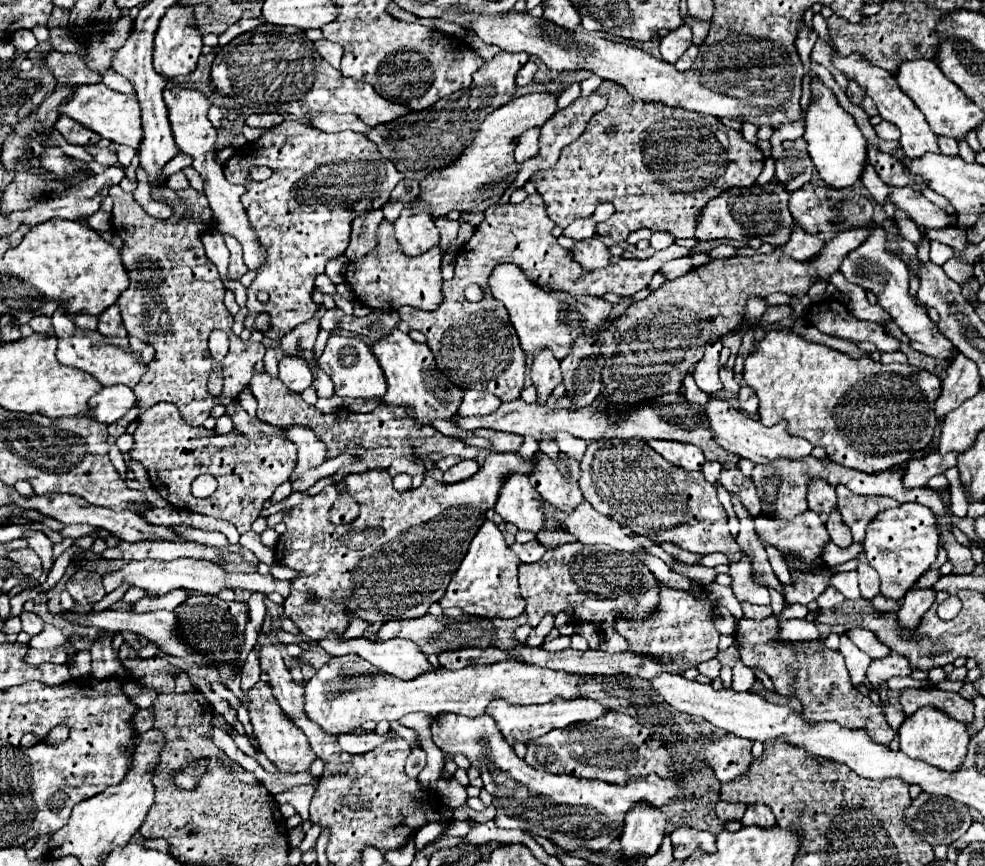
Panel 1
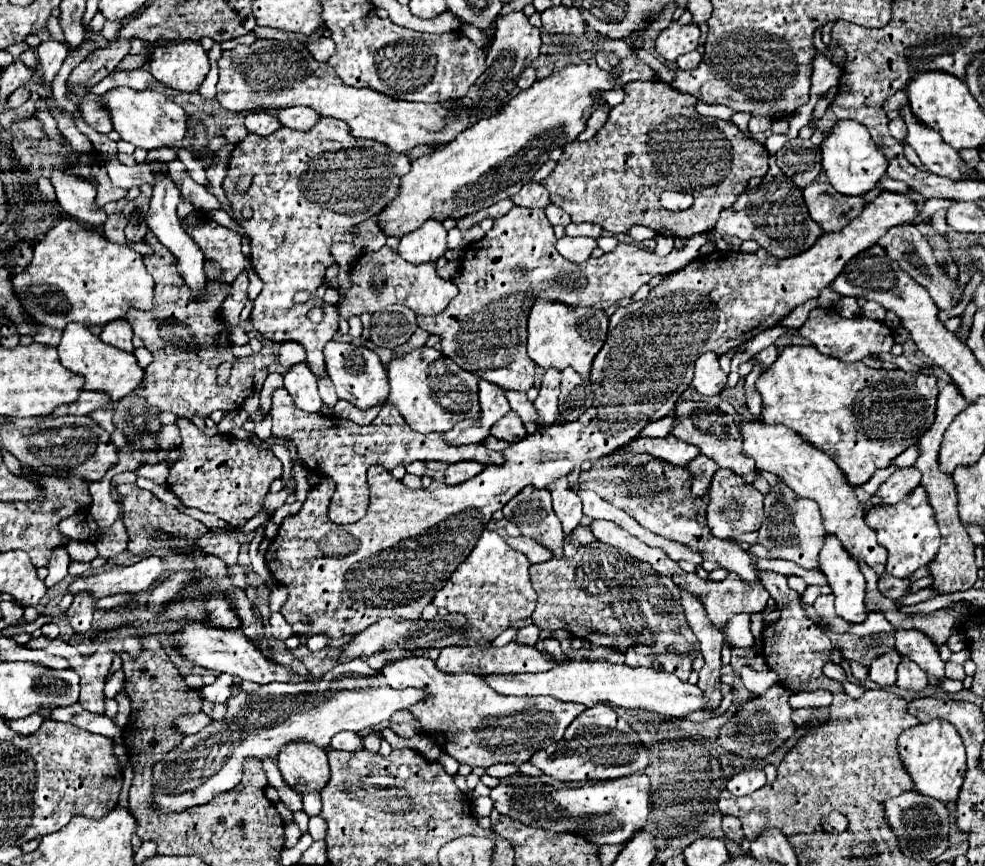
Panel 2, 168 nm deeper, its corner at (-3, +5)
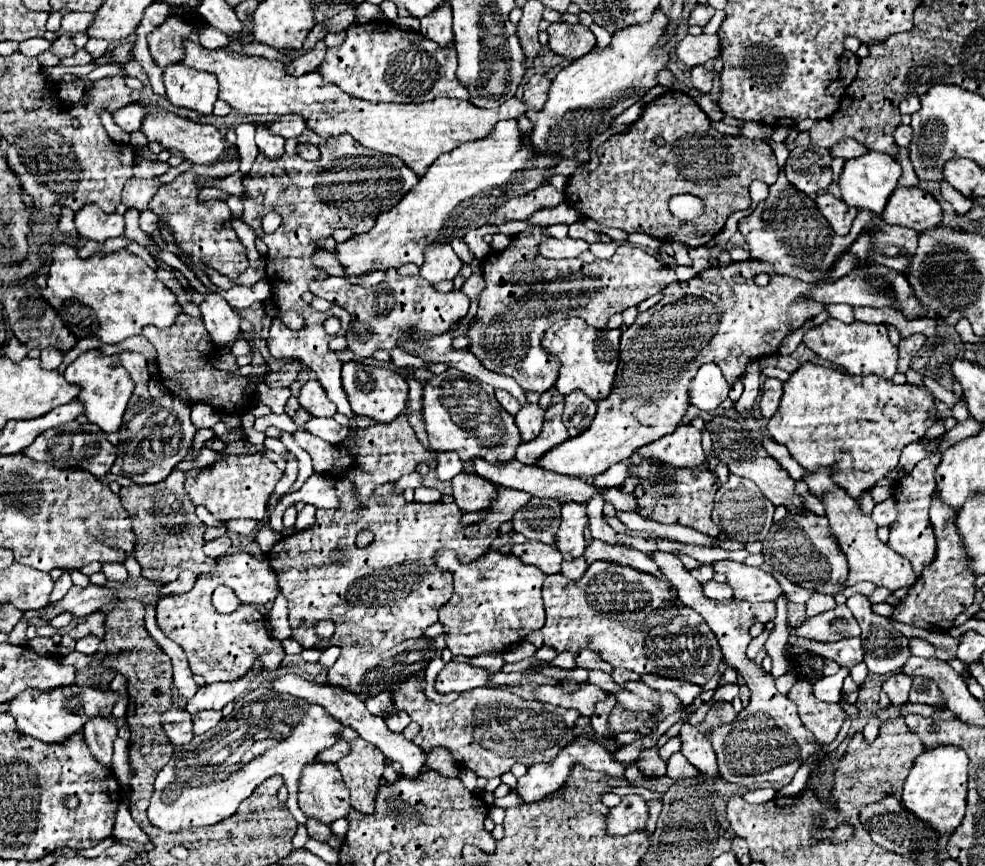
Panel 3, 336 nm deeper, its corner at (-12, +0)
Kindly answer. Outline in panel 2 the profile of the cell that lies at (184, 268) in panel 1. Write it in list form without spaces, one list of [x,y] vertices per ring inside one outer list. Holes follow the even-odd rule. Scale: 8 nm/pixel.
[[[146,231],[142,241],[152,247],[152,255],[144,255],[144,265],[154,277],[154,309],[130,309],[126,319],[130,321],[134,333],[144,341],[144,347],[150,349],[154,361],[144,369],[146,375],[142,379],[142,387],[138,387],[134,393],[140,395],[140,399],[144,399],[148,405],[158,407],[160,411],[170,411],[184,419],[192,419],[194,415],[208,419],[216,409],[240,409],[246,397],[254,391],[254,373],[274,361],[272,349],[264,345],[260,353],[250,357],[234,357],[230,351],[232,343],[228,327],[222,319],[218,319],[228,285],[220,283],[212,291],[206,287],[198,293],[198,297],[194,297],[192,289],[176,271],[174,255],[158,243],[152,231]],[[222,361],[232,361],[232,375],[226,387],[216,385],[216,367]]]

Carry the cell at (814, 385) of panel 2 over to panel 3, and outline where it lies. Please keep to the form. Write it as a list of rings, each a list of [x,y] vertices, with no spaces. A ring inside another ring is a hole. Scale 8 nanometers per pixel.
[[[811,362],[799,366],[791,378],[783,384],[783,400],[773,418],[769,418],[769,436],[779,444],[787,446],[789,454],[807,470],[817,472],[819,468],[831,468],[831,476],[851,498],[859,498],[871,490],[877,480],[897,468],[901,450],[925,436],[927,428],[933,426],[929,410],[933,408],[933,396],[925,388],[911,384],[897,386],[881,376],[851,376],[833,368],[815,366]]]

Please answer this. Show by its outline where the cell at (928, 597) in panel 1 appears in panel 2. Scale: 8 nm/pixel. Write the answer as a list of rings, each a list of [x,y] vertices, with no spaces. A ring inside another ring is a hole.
[[[896,629],[896,651],[900,655],[910,657],[916,661],[926,673],[928,673],[928,683],[936,685],[938,679],[944,677],[944,661],[940,659],[938,651],[934,649],[932,641],[928,639],[926,633],[918,629]]]

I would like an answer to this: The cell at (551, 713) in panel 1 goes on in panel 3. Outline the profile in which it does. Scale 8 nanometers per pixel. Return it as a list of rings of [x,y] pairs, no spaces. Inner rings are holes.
[[[411,676],[409,680],[401,682],[399,690],[393,694],[397,708],[405,710],[411,716],[411,720],[415,720],[421,726],[421,732],[413,738],[413,742],[425,752],[439,746],[447,748],[453,754],[453,758],[461,764],[461,768],[469,768],[477,776],[483,776],[483,778],[503,776],[517,762],[525,766],[533,766],[537,762],[553,760],[559,754],[559,750],[565,748],[573,740],[573,726],[575,726],[575,720],[579,718],[579,712],[575,710],[567,710],[567,708],[543,704],[543,702],[527,702],[503,688],[485,688],[485,686],[473,688],[469,692],[463,692],[461,698],[457,698],[449,706],[429,700],[423,694],[423,688],[425,688],[425,680]]]

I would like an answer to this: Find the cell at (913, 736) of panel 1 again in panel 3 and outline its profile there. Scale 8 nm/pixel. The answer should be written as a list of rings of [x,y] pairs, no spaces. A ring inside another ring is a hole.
[[[941,746],[925,750],[911,768],[903,792],[901,804],[907,812],[913,812],[921,822],[929,824],[939,836],[953,834],[965,816],[967,804],[967,752],[957,746]]]

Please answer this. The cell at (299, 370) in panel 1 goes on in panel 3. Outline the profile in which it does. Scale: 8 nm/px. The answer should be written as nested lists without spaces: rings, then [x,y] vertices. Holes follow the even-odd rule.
[[[309,380],[303,388],[301,388],[301,396],[299,396],[299,404],[311,412],[313,416],[333,416],[335,404],[327,398],[325,390],[321,388],[321,384],[317,380]]]

